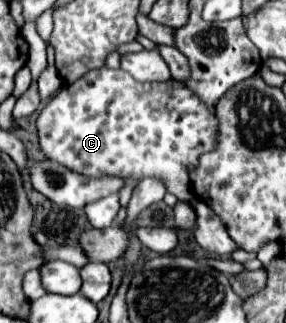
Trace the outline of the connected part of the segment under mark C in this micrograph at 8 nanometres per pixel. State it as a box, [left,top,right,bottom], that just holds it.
[37,66,219,200]

